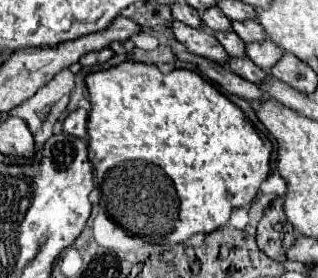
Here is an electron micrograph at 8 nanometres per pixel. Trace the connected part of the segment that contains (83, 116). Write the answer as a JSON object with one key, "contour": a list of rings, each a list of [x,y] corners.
{"contour":[[[78,108],[64,120],[64,130],[74,136],[86,136],[86,122],[88,122],[88,112]]]}

